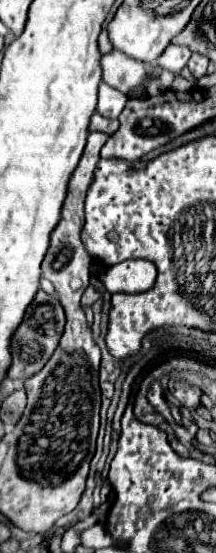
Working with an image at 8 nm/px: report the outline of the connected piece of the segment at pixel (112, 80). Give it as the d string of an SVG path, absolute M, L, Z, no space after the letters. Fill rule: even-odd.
M117 49L101 57L101 69L103 69L103 83L111 85L113 89L125 95L129 95L145 77L153 73L151 65L133 61L131 57L125 57L125 53Z

